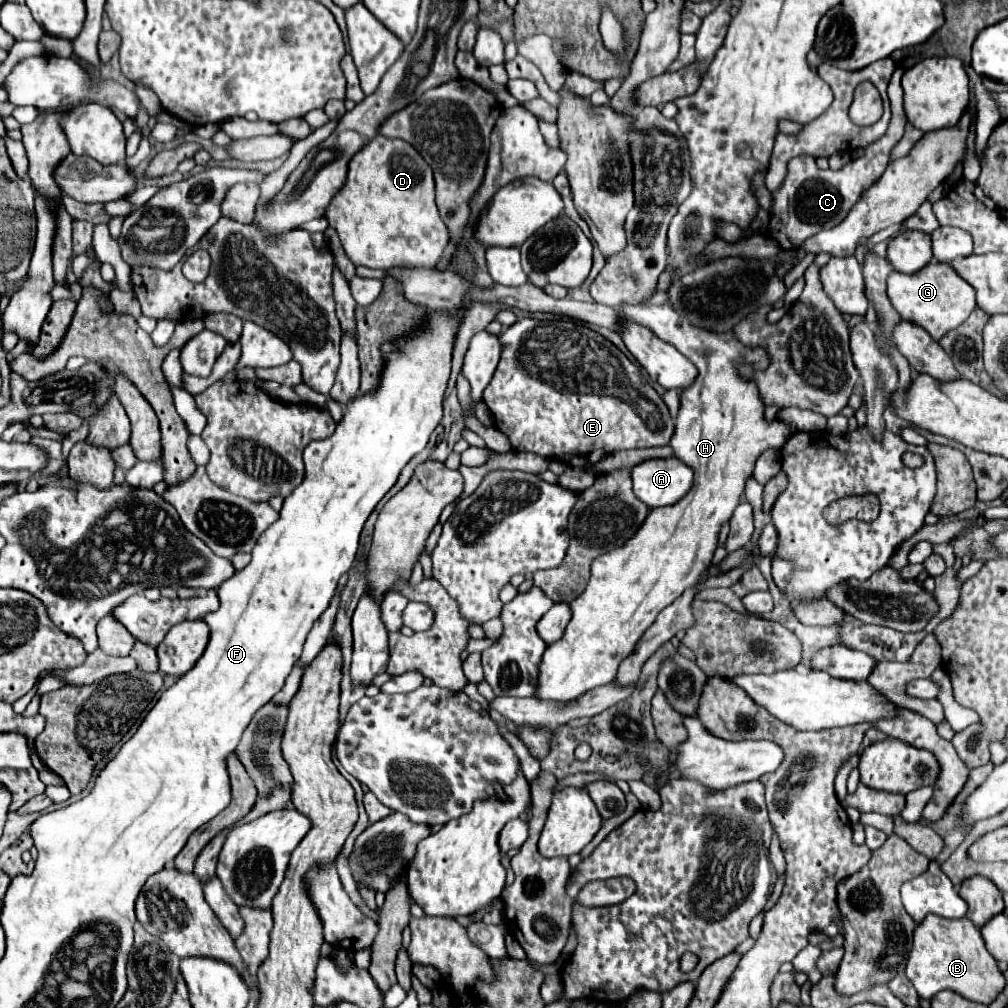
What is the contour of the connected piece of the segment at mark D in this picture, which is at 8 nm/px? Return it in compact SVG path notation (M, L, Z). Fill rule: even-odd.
M377 135L349 161L347 181L331 199L325 219L329 221L329 227L337 231L347 257L355 265L371 269L391 269L395 265L431 267L431 263L437 263L439 255L443 255L447 247L447 227L443 227L435 205L433 171L415 147L401 139Z

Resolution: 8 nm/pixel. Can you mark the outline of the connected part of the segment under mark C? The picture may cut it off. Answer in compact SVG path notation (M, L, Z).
M897 66L889 81L888 96L892 112L889 129L879 141L875 141L871 147L865 149L865 155L861 159L847 163L839 171L819 169L815 163L815 157L811 155L795 157L789 161L783 187L777 193L773 193L773 209L771 209L771 221L769 221L769 227L773 231L771 235L779 241L781 247L799 247L811 235L839 225L847 217L851 207L859 201L863 191L867 191L871 183L875 183L879 175L883 175L887 163L891 161L891 149L903 137L903 129L907 123L907 117L903 111L903 89L901 89L903 73L904 69Z

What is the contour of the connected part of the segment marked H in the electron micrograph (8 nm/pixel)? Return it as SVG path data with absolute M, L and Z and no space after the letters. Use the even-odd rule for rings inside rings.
M659 291L653 299L649 299L645 309L621 309L621 313L635 319L637 323L645 323L659 339L675 345L699 371L697 379L681 391L681 409L677 413L675 433L669 443L673 447L673 455L693 469L693 487L677 503L661 509L651 509L639 531L627 539L625 545L597 557L591 563L591 579L585 591L569 603L571 621L565 629L565 635L557 643L549 645L543 653L537 691L539 699L569 701L597 685L607 685L613 681L619 663L635 649L637 641L655 621L655 617L687 587L693 587L701 573L711 565L721 525L731 519L735 507L741 503L745 483L753 475L757 457L767 449L779 449L791 435L783 421L765 419L765 405L759 397L755 381L743 377L739 371L743 365L751 365L755 371L767 369L769 355L763 347L745 347L733 331L713 333L697 327L681 327L681 323L677 323L677 313L667 301L667 291Z

